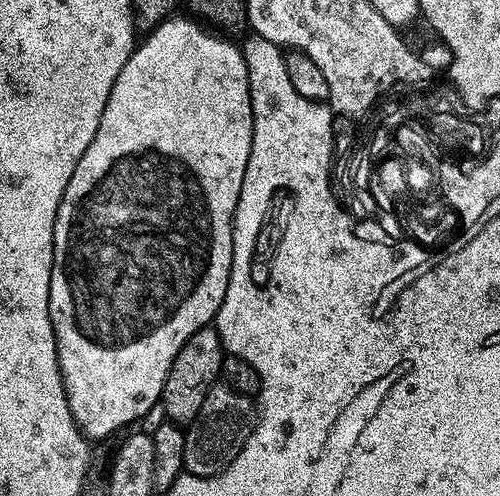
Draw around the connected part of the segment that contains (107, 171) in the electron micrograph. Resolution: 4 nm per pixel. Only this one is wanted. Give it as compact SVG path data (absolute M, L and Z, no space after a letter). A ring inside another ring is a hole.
M173 16L167 22L163 22L161 26L151 31L145 37L148 39L145 42L143 39L137 45L136 51L132 53L132 59L126 64L126 68L122 68L122 72L118 76L118 84L114 84L114 92L110 96L110 104L106 104L106 112L102 116L102 124L98 128L98 136L94 136L94 144L90 144L90 148L86 148L86 156L82 156L78 168L74 168L74 180L70 180L70 188L66 188L66 196L62 200L60 211L58 212L58 220L56 221L56 251L54 252L54 272L52 273L52 283L50 284L50 316L52 317L54 332L56 333L56 347L58 348L58 356L60 357L60 371L64 376L64 387L68 392L70 406L74 412L77 424L80 425L80 431L89 440L103 440L119 435L121 433L119 430L123 426L128 426L131 422L136 422L139 418L146 417L155 406L157 409L161 405L164 397L164 385L170 376L170 368L174 364L178 352L182 352L182 348L188 343L190 336L194 336L194 332L198 332L202 328L215 323L216 315L219 314L222 304L226 300L226 292L230 284L230 276L232 275L232 231L236 220L236 209L242 196L242 184L246 180L246 168L250 164L252 129L254 128L252 93L250 92L250 84L248 83L248 69L246 68L243 49L239 45L235 46L234 43L227 42L224 39L227 37L221 36L219 33L209 32L199 21L193 20L191 17L188 17L189 19L180 17Z

